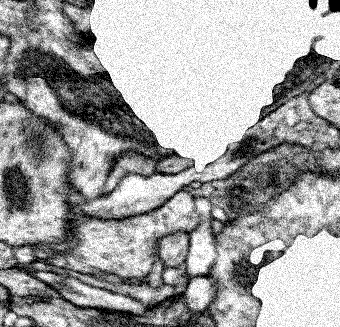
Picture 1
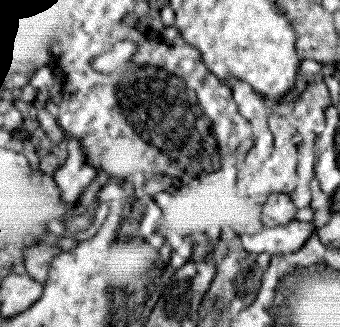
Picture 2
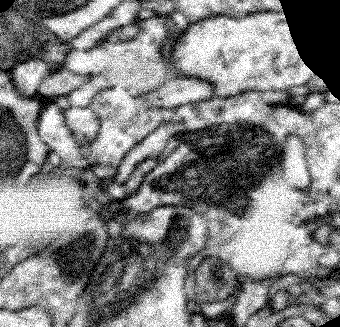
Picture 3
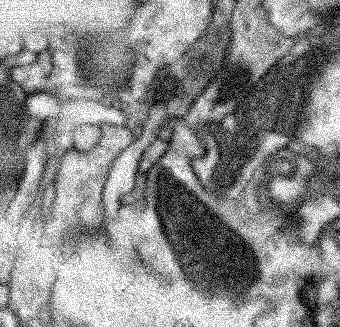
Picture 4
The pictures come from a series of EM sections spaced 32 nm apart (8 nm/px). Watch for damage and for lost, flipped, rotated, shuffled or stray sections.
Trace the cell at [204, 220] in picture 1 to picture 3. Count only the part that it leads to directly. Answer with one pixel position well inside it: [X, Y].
[55, 131]

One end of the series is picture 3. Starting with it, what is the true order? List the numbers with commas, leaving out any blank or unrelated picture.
3, 2, 4, 1

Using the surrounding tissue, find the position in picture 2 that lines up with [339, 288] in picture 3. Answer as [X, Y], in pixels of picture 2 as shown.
[23, 107]

